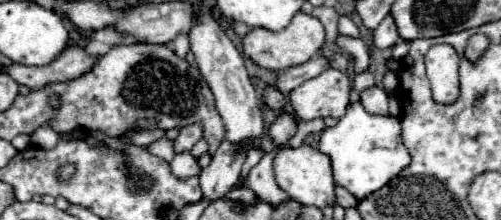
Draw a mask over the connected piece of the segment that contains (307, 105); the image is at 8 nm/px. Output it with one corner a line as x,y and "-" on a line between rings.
327,68
317,78
303,82
293,88
291,102
295,116
299,120
313,118
341,118
345,114
345,106
349,104
351,82
345,72
335,68

